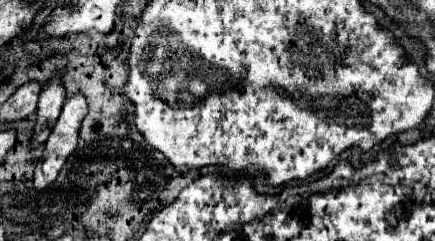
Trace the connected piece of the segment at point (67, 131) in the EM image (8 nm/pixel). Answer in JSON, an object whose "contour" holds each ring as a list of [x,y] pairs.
{"contour":[[[72,94],[66,100],[64,110],[62,110],[50,138],[46,140],[46,152],[36,166],[36,172],[34,172],[36,190],[48,188],[56,180],[56,174],[64,166],[66,158],[76,150],[80,124],[86,114],[88,114],[86,98],[82,94]]]}

